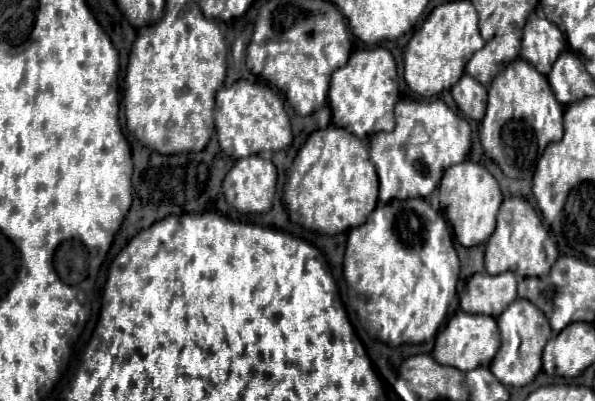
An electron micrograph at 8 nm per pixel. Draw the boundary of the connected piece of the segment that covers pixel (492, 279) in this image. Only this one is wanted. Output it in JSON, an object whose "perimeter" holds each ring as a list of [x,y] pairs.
{"perimeter":[[[512,272],[498,276],[474,274],[462,296],[462,310],[498,318],[512,300],[516,300],[516,276]]]}

